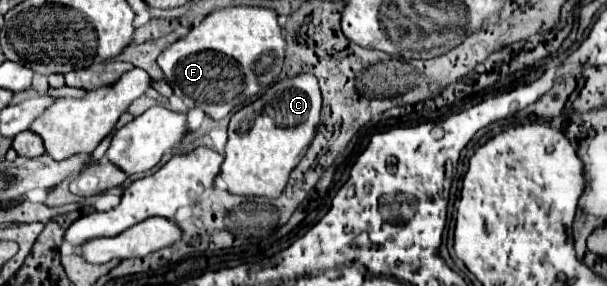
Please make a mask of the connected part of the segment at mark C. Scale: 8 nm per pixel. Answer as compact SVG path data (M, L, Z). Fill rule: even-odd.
M298 74L294 78L276 82L256 102L238 110L230 118L228 144L226 144L226 154L224 154L222 172L220 172L220 176L228 184L228 192L236 196L278 198L288 184L290 172L306 156L306 150L316 136L316 128L320 124L320 108L322 108L322 96L320 96L318 80L312 74Z

